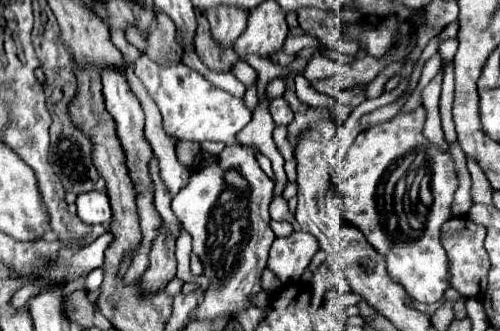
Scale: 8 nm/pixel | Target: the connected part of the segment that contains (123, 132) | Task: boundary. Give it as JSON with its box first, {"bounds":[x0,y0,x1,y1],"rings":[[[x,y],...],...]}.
{"bounds":[101,68,161,282],"rings":[[[105,68],[101,70],[101,78],[103,78],[103,96],[105,96],[105,106],[107,106],[107,112],[115,118],[117,122],[117,130],[119,130],[119,140],[125,148],[125,154],[127,154],[127,168],[129,168],[129,174],[131,174],[131,180],[135,182],[135,186],[141,190],[141,194],[137,194],[137,208],[139,208],[139,216],[141,216],[141,230],[143,230],[143,242],[141,242],[141,250],[133,256],[133,262],[125,274],[125,280],[127,282],[135,282],[149,266],[149,246],[151,246],[151,240],[153,240],[153,234],[157,234],[157,228],[161,224],[161,216],[159,212],[155,210],[155,204],[153,204],[153,182],[149,178],[149,168],[147,168],[147,162],[151,158],[151,146],[149,142],[145,140],[143,136],[143,124],[145,124],[145,116],[143,116],[143,108],[137,100],[137,96],[131,92],[129,88],[129,82],[125,78],[125,74],[121,74],[121,70],[117,68]]]}

